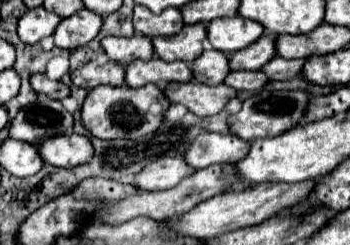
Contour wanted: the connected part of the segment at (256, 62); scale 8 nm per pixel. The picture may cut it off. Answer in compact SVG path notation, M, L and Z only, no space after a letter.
M263 35L261 39L257 39L253 45L241 49L241 51L235 51L231 55L231 69L233 71L239 71L239 69L261 69L265 63L269 63L275 55L277 55L277 49L273 49L273 41L277 37L275 35Z

